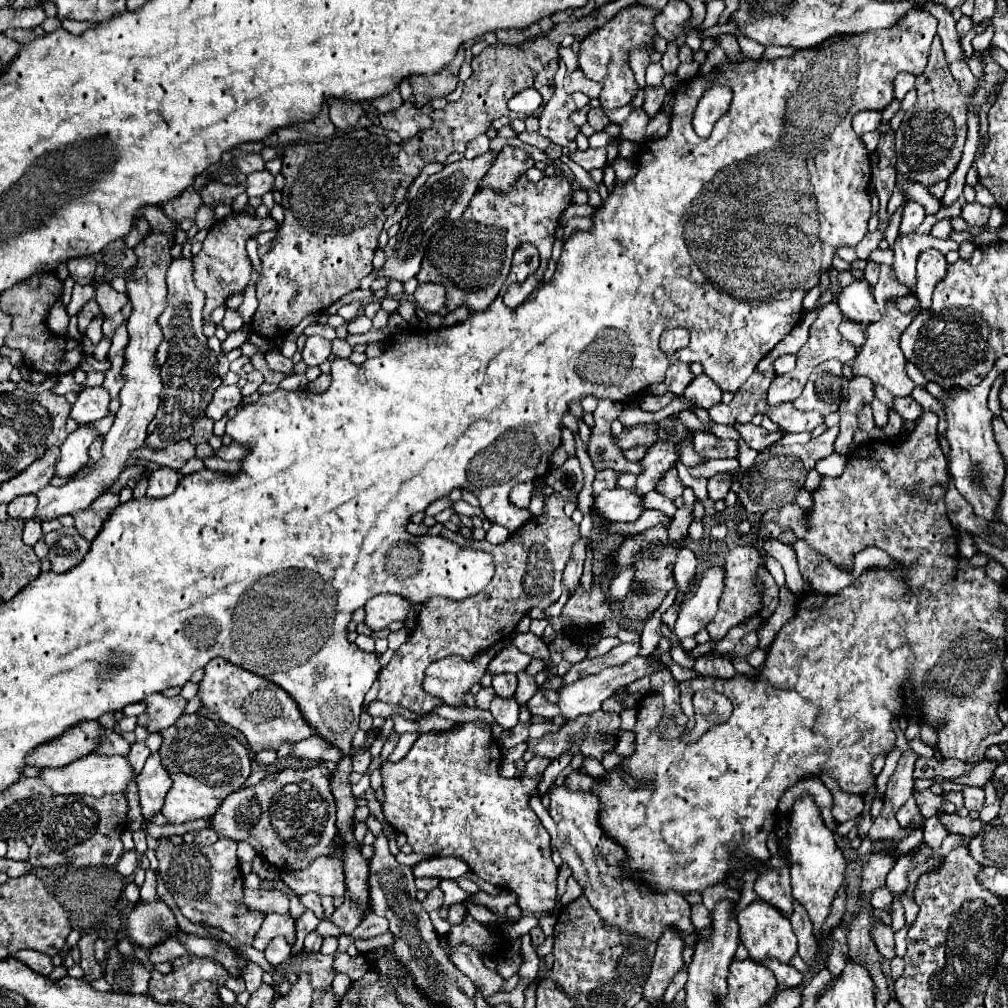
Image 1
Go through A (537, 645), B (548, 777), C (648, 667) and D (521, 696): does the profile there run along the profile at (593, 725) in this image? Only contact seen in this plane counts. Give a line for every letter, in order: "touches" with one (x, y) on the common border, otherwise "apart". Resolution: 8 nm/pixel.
A: apart
B: touches (561, 756)
C: touches (582, 714)
D: apart

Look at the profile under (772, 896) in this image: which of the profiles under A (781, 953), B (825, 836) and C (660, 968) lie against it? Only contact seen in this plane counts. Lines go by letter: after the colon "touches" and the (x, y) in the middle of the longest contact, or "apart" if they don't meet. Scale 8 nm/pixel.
A: touches (773, 906)
B: touches (790, 884)
C: apart

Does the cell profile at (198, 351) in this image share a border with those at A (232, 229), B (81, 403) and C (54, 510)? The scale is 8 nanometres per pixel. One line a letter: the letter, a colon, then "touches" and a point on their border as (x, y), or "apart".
A: touches (199, 290)
B: apart
C: touches (164, 300)

